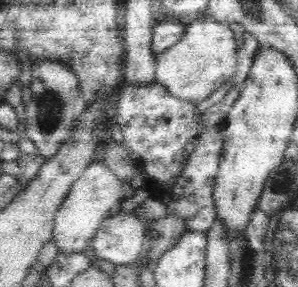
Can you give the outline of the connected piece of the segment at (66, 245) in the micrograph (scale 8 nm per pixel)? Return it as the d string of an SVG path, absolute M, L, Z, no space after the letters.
M103 161L93 162L81 174L71 187L67 198L56 211L54 219L53 240L61 254L79 252L89 246L96 231L107 219L109 209L119 205L124 195L121 192L122 182Z

